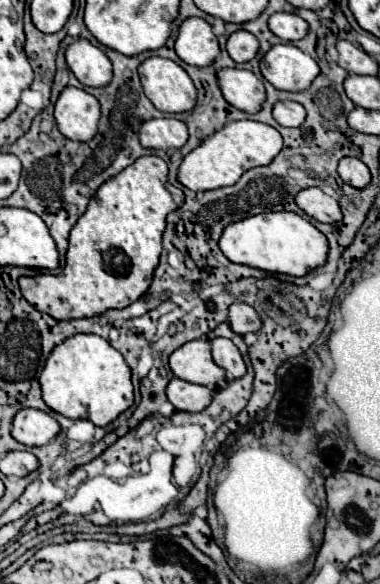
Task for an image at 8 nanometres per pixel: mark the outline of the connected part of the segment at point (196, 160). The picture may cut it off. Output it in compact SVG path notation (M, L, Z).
M238 120L226 124L222 130L214 132L208 140L204 140L196 150L192 150L182 160L178 180L194 192L232 186L240 180L240 176L246 170L270 164L280 150L282 150L282 136L276 128L254 120Z

